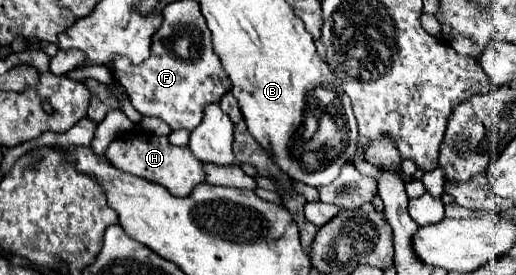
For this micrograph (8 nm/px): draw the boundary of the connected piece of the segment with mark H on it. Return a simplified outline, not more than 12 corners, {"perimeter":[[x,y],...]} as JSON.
{"perimeter":[[167,137],[115,139],[113,167],[187,197],[203,163]]}

